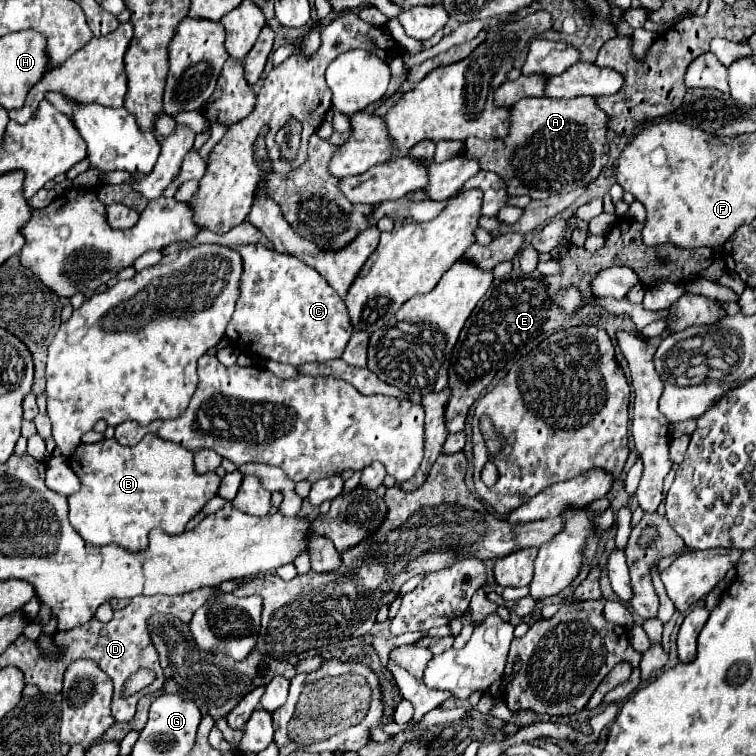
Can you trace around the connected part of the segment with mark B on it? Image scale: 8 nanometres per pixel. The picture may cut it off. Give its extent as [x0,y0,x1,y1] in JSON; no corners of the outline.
[67,435,221,551]

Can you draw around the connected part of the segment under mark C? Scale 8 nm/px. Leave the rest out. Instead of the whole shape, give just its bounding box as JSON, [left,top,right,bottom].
[227,245,353,367]

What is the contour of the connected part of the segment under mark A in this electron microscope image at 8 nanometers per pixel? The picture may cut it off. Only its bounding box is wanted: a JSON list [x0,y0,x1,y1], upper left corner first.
[463,97,609,199]

